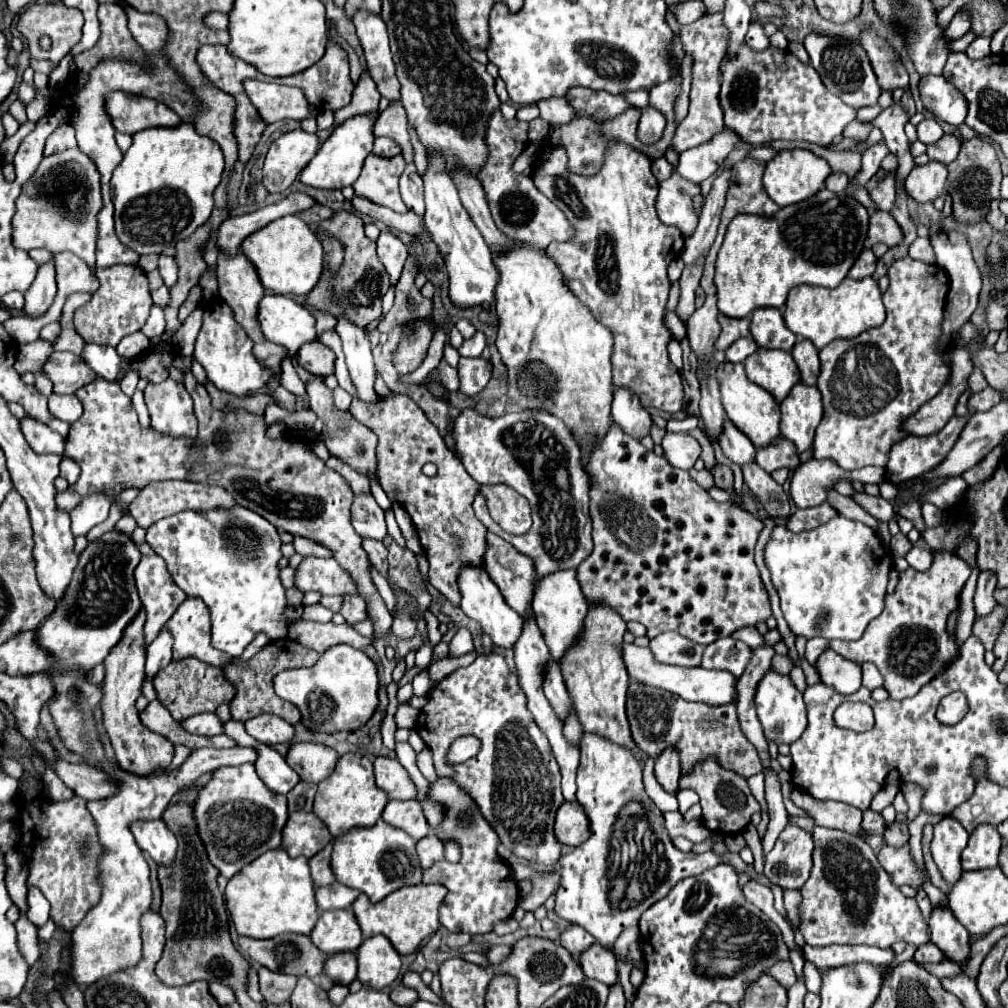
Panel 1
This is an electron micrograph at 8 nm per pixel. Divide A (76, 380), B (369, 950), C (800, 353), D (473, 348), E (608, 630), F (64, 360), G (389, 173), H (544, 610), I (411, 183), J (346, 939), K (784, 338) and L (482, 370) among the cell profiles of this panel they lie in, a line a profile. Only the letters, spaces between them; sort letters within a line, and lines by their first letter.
A F
B
C
D
E
G
H
I
J
K
L

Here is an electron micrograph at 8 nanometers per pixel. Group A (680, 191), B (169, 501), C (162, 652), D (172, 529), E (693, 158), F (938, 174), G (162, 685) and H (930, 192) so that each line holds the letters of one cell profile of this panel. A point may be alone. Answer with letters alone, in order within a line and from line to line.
A
B
C
D
E
F H
G

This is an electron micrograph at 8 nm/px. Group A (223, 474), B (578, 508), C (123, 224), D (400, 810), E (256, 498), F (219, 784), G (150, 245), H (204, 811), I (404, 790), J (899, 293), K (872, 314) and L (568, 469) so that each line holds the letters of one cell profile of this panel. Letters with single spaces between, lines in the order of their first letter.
A E
B L
C G
D
F H
I
J
K

